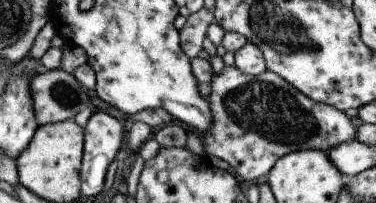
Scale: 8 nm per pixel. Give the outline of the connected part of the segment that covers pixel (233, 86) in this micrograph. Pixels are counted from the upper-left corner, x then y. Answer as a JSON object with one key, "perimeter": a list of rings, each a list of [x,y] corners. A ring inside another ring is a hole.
{"perimeter":[[[234,65],[223,66],[220,72],[212,74],[210,91],[204,98],[208,101],[211,114],[209,127],[201,133],[205,157],[211,155],[226,161],[233,167],[240,181],[264,180],[275,160],[286,153],[299,150],[325,152],[334,145],[355,140],[356,127],[351,125],[350,119],[342,111],[324,103],[314,102],[267,69],[252,76],[241,73]]]}

